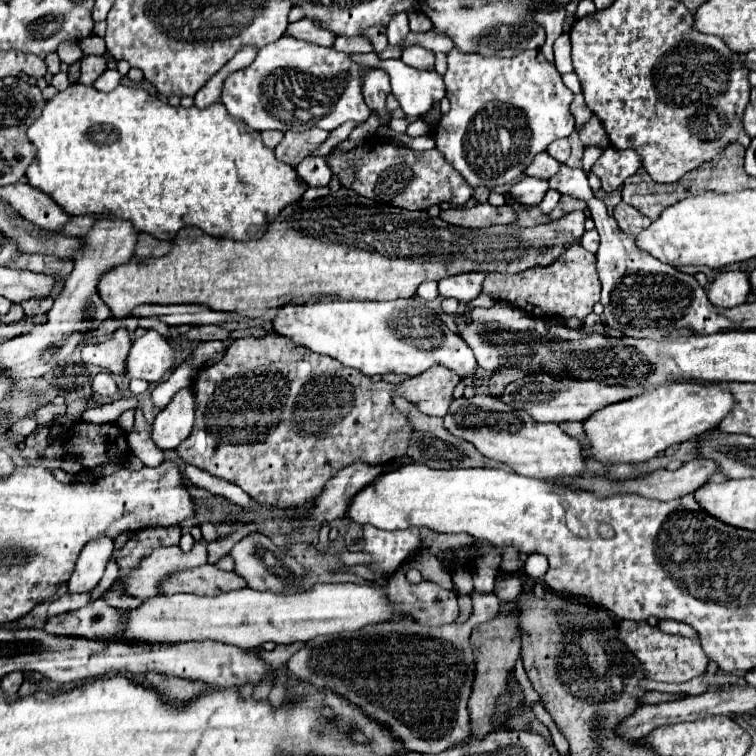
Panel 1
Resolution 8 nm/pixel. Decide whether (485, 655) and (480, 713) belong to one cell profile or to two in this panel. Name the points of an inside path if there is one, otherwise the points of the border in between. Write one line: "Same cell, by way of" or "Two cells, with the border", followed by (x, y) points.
Same cell, by way of (492, 676)

